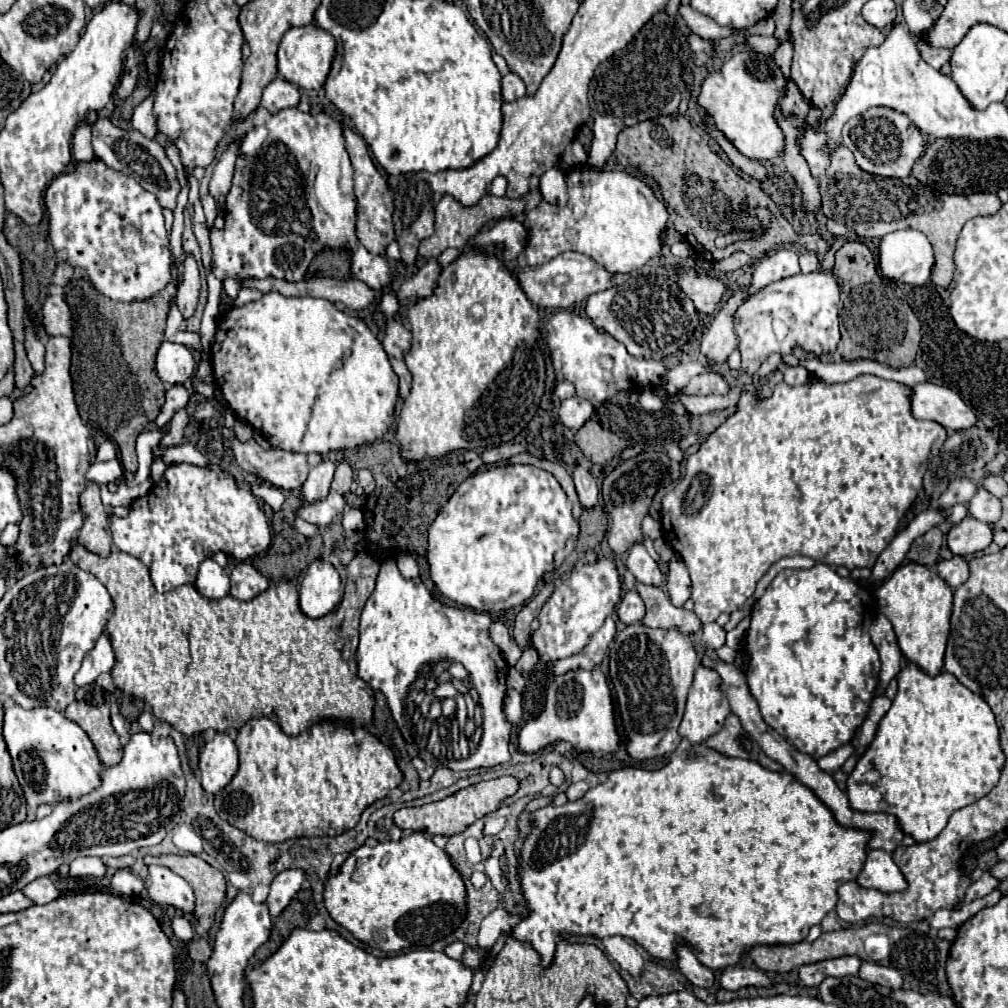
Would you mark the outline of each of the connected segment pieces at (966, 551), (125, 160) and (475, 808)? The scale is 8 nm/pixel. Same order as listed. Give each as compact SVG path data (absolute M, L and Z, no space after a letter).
M965 516L961 524L953 526L947 534L947 544L957 556L973 556L985 550L993 540L993 530L989 524Z
M99 118L91 130L93 130L93 150L99 160L103 160L109 168L123 172L125 176L131 176L147 192L155 194L163 208L169 208L169 210L175 208L175 198L177 198L181 186L179 186L173 164L169 162L169 158L165 156L165 150L155 140L147 140L143 134L139 134L135 130L125 132L125 130L113 126L107 118Z
M501 776L495 780L485 780L485 782L477 782L473 786L467 786L463 790L459 790L457 794L433 802L433 804L425 804L419 808L401 808L395 812L395 824L401 830L411 830L411 832L425 832L425 834L441 834L441 836L453 836L463 832L467 826L471 826L475 820L483 818L485 814L491 814L497 810L497 806L507 798L513 796L519 790L519 780L515 780L515 776Z

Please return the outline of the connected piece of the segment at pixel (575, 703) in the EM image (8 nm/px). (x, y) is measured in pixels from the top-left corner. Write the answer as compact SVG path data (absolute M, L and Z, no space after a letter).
M575 670L557 676L547 686L547 696L543 710L537 718L527 720L519 730L519 750L525 754L539 752L541 748L555 744L559 740L571 742L577 748L591 752L615 752L619 746L619 736L613 720L611 690L607 678L599 670Z

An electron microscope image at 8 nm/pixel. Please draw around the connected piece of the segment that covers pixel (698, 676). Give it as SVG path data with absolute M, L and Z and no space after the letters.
M699 666L695 670L695 680L691 684L689 690L689 698L687 698L687 708L679 726L679 734L687 740L691 740L691 744L701 744L707 738L711 738L715 732L719 732L719 728L723 728L725 718L731 714L729 704L725 694L719 690L719 676L713 670L707 670L703 666Z

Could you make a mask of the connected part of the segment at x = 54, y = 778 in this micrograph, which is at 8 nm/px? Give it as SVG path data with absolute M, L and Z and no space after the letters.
M13 704L5 708L5 722L3 722L3 736L9 748L9 754L13 758L13 768L19 778L19 784L23 786L27 806L37 808L39 804L57 804L63 798L79 798L83 794L89 794L99 786L99 770L103 768L99 762L99 756L93 748L93 742L89 736L75 724L73 720L65 718L61 712L53 708L19 708L19 704Z

